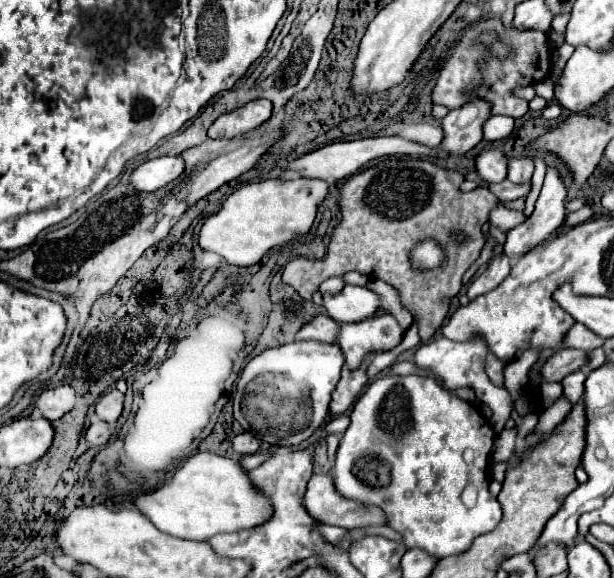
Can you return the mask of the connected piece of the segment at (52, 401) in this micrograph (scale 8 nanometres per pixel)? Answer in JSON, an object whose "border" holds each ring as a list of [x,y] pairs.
{"border":[[[68,384],[48,388],[38,396],[36,412],[42,414],[44,418],[48,418],[50,422],[54,422],[54,420],[60,420],[66,412],[70,412],[74,408],[74,400],[76,400],[74,388]]]}

